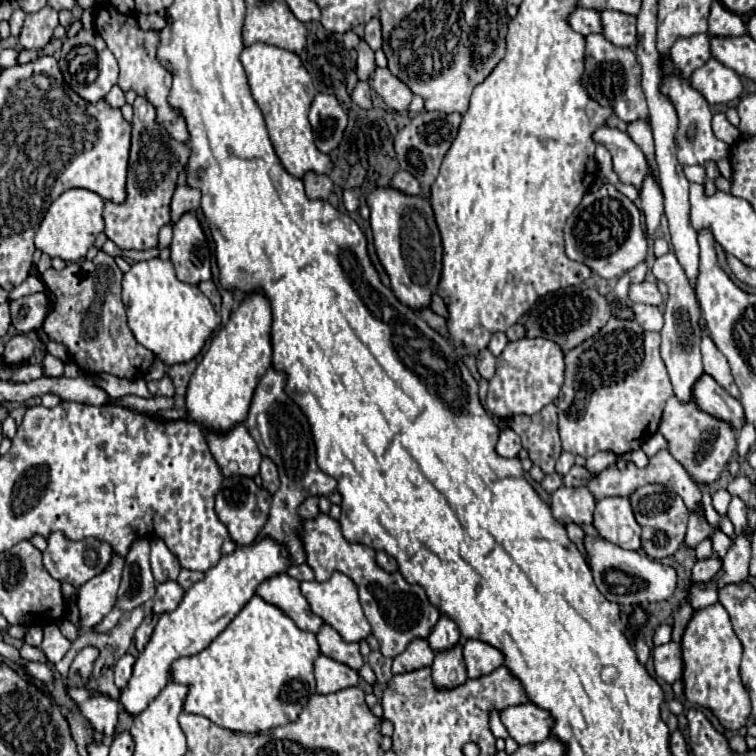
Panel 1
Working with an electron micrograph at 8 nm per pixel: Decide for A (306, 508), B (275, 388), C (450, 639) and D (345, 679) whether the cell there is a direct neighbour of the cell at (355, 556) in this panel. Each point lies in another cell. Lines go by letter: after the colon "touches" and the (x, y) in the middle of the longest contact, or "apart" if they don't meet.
A: touches (312, 519)
B: touches (303, 541)
C: touches (434, 625)
D: apart

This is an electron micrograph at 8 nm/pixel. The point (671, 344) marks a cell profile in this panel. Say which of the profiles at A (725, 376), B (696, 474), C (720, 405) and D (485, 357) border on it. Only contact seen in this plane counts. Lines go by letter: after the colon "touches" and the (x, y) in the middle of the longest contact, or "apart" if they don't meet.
A: touches (701, 352)
B: touches (681, 400)
C: touches (694, 387)
D: apart

